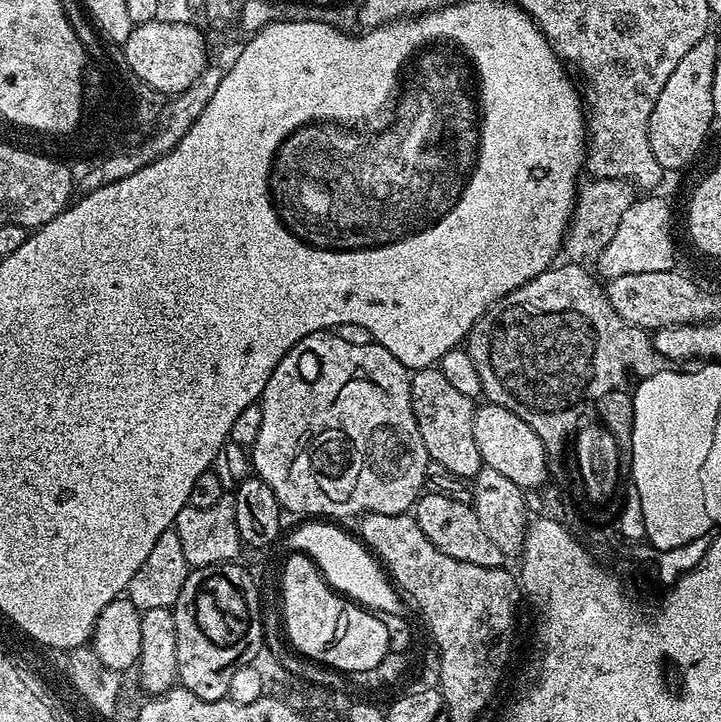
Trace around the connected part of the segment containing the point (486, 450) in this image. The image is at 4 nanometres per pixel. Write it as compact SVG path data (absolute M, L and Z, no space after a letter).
M490 403L482 406L477 409L474 420L474 440L478 444L481 463L485 467L501 471L510 482L522 489L543 487L548 480L550 459L537 432L505 407Z

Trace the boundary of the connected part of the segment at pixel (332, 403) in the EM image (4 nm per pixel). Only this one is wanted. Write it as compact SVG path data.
M332 330L315 332L302 338L302 342L294 345L286 354L286 358L282 358L282 362L278 362L278 366L274 366L274 374L270 374L270 382L266 382L264 393L259 398L262 426L259 427L258 438L250 446L251 471L259 476L262 482L266 482L266 486L270 486L270 490L274 490L280 507L285 513L293 512L296 516L302 516L300 518L336 518L332 516L359 518L365 512L397 516L408 512L421 495L422 489L425 487L423 484L426 484L426 477L429 475L428 468L430 469L428 451L422 442L422 434L418 434L418 422L414 418L412 395L410 394L411 385L412 377L409 369L404 368L402 362L398 362L398 358L394 358L394 354L390 354L390 350L386 350L378 343L353 346L352 343L346 342Z

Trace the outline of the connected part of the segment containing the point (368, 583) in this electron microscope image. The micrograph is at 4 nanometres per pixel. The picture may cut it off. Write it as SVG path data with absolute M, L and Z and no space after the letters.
M308 520L290 536L290 548L303 552L319 566L324 579L341 595L353 603L376 613L393 613L405 617L407 601L399 594L383 565L375 555L355 536L350 536L342 529L326 520Z

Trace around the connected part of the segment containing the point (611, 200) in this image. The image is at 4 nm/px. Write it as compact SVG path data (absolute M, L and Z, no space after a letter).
M594 178L587 182L588 184L583 183L577 191L572 217L564 236L562 252L569 263L592 266L600 260L607 243L614 238L623 214L626 214L626 210L636 199L636 192L633 185L622 179Z

